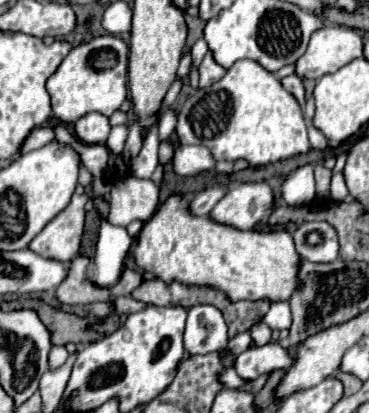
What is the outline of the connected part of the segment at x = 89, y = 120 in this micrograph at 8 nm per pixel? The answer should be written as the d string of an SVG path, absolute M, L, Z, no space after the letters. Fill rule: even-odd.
M88 113L74 123L74 131L86 145L104 145L110 133L110 121L106 115Z

